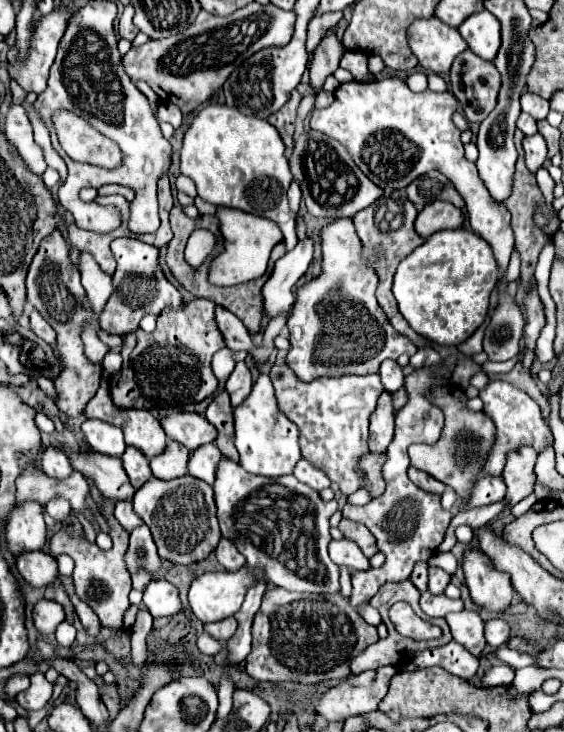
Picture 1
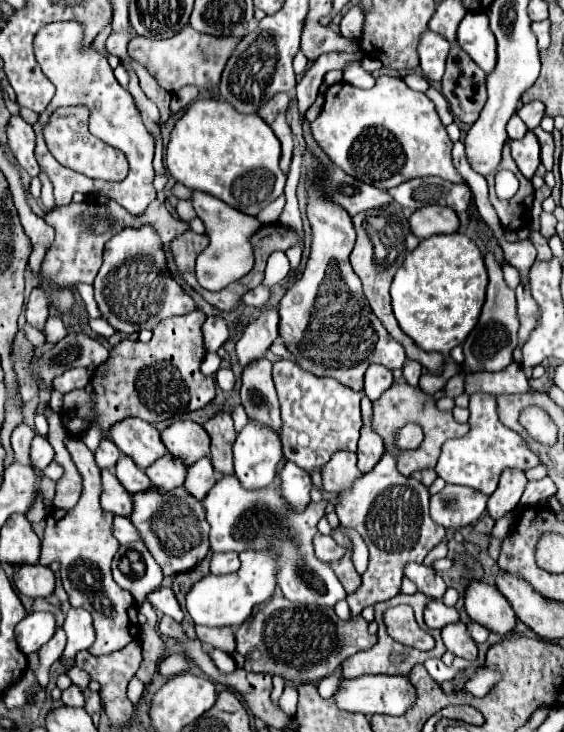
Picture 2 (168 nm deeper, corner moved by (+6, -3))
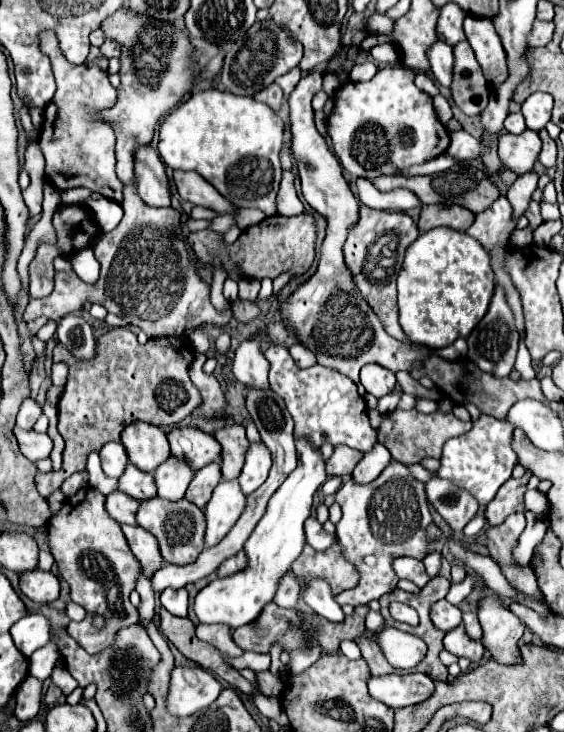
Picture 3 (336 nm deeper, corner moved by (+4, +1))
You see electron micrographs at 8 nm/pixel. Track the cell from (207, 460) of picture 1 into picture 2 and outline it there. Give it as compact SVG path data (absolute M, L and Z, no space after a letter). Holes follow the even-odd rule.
M203 457L201 461L193 463L191 467L187 467L187 481L185 481L185 489L195 497L195 499L203 499L211 487L217 483L217 475L215 469L211 465L209 457Z

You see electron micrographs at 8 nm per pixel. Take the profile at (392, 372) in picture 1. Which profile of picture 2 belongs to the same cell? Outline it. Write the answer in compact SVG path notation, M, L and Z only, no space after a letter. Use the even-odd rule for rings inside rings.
M369 365L365 371L365 395L375 401L393 385L393 375L383 365Z

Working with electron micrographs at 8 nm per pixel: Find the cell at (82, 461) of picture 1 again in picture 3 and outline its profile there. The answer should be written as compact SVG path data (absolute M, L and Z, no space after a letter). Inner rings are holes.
M113 491L107 495L105 499L105 509L109 511L109 515L119 521L119 523L127 523L127 525L137 525L135 521L135 513L139 509L139 501L127 497L127 493L123 491Z

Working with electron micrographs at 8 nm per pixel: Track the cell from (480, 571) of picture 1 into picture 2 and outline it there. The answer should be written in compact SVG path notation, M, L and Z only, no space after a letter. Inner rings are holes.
M473 581L465 591L467 615L479 625L487 627L497 635L507 635L515 629L517 617L509 601L499 593L499 589Z

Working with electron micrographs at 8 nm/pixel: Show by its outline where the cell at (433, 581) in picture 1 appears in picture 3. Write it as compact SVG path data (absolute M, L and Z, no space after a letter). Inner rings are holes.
M399 557L393 561L393 569L401 579L409 579L413 581L417 587L425 587L429 583L429 575L423 567L423 563L419 559L413 557Z

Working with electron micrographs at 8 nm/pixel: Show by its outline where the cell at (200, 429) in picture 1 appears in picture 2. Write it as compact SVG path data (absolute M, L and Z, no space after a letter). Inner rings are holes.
M177 421L169 425L161 437L169 453L181 459L185 465L193 465L201 457L209 455L209 435L195 421Z

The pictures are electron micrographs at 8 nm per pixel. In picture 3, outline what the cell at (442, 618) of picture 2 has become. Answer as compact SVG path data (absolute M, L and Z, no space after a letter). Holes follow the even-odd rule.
M441 599L431 607L431 621L437 629L447 633L461 623L461 611L459 607L451 605L447 599Z

